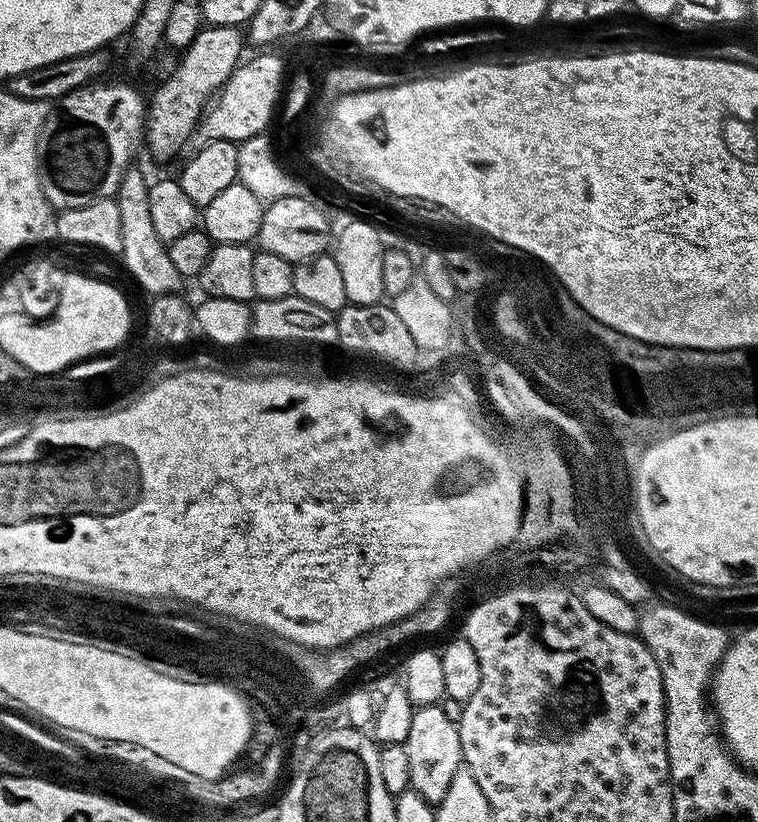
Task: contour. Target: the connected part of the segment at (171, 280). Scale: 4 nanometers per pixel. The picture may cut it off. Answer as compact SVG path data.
M130 166L124 172L123 180L114 199L118 206L121 219L122 252L120 258L124 260L127 270L135 280L149 293L150 296L179 293L184 284L184 277L178 274L171 262L165 243L157 236L154 224L151 221L149 202L149 183L143 174Z

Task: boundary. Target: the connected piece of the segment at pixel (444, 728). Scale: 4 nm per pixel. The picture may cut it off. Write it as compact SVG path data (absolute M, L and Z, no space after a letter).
M435 704L415 709L407 740L403 744L409 755L411 789L433 806L439 805L445 797L451 779L463 763L460 729L441 708L441 705Z

